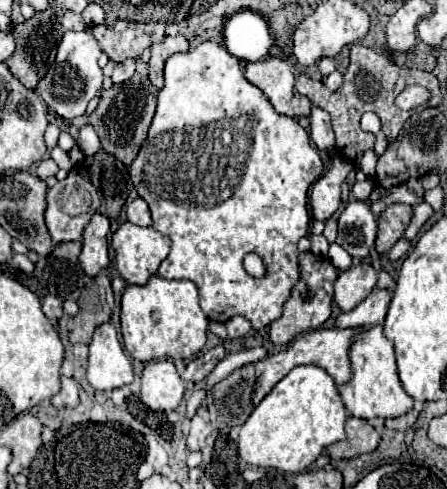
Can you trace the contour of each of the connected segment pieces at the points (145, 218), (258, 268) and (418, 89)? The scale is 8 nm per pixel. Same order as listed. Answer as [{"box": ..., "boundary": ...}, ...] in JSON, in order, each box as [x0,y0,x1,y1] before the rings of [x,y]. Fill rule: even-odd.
[{"box":[127,197,151,227],"boundary":[[[137,197],[133,203],[127,205],[127,219],[139,227],[149,227],[151,225],[151,213],[149,213],[149,207],[147,203]]]},{"box":[245,253,265,277],"boundary":[[[249,253],[249,255],[245,257],[245,271],[247,271],[249,275],[253,275],[253,277],[261,277],[261,275],[265,273],[265,267],[263,267],[261,259],[259,259],[255,253]]]},{"box":[395,84,431,111],"boundary":[[[415,84],[407,86],[403,93],[400,93],[399,97],[395,99],[395,103],[399,109],[409,111],[409,109],[425,103],[429,97],[431,97],[431,93],[425,87]]]}]

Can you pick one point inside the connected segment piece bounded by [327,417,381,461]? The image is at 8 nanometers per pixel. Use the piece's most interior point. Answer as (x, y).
(361, 438)

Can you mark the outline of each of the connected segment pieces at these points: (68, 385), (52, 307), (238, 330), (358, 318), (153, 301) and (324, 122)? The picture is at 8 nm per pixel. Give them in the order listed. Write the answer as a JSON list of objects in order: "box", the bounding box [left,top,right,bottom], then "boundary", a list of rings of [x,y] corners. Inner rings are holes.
[{"box":[51,377,79,409],"boundary":[[[61,377],[61,391],[51,399],[57,409],[79,405],[79,383],[69,377]]]},{"box":[43,295,63,327],"boundary":[[[47,295],[45,299],[43,299],[43,313],[47,315],[47,319],[57,327],[57,323],[59,323],[59,319],[61,319],[61,315],[63,315],[63,309],[61,309],[61,299],[57,299],[57,297],[53,297],[53,295]]]},{"box":[227,317,251,339],"boundary":[[[233,317],[233,319],[227,321],[227,333],[229,333],[229,337],[233,337],[233,339],[247,335],[249,329],[251,329],[251,323],[249,323],[245,317]]]},{"box":[337,289,393,329],"boundary":[[[373,289],[371,295],[365,301],[361,301],[353,311],[337,317],[337,327],[359,329],[383,323],[387,307],[391,303],[391,295],[393,295],[391,289]]]},{"box":[121,275,207,361],"boundary":[[[153,275],[147,285],[129,285],[121,297],[123,345],[137,361],[191,359],[201,353],[207,339],[207,317],[199,307],[197,287],[187,281],[167,281]]]},{"box":[309,107,335,153],"boundary":[[[313,107],[309,121],[311,121],[309,123],[309,137],[317,145],[317,149],[327,151],[327,153],[335,153],[335,137],[333,137],[329,113],[319,107]]]}]

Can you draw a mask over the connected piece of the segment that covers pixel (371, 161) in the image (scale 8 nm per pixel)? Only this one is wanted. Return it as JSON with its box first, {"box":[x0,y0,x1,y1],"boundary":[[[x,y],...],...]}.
{"box":[359,151,377,177],"boundary":[[[367,151],[361,161],[359,161],[359,169],[367,175],[367,177],[373,177],[375,175],[375,165],[377,165],[377,155],[375,151]]]}

